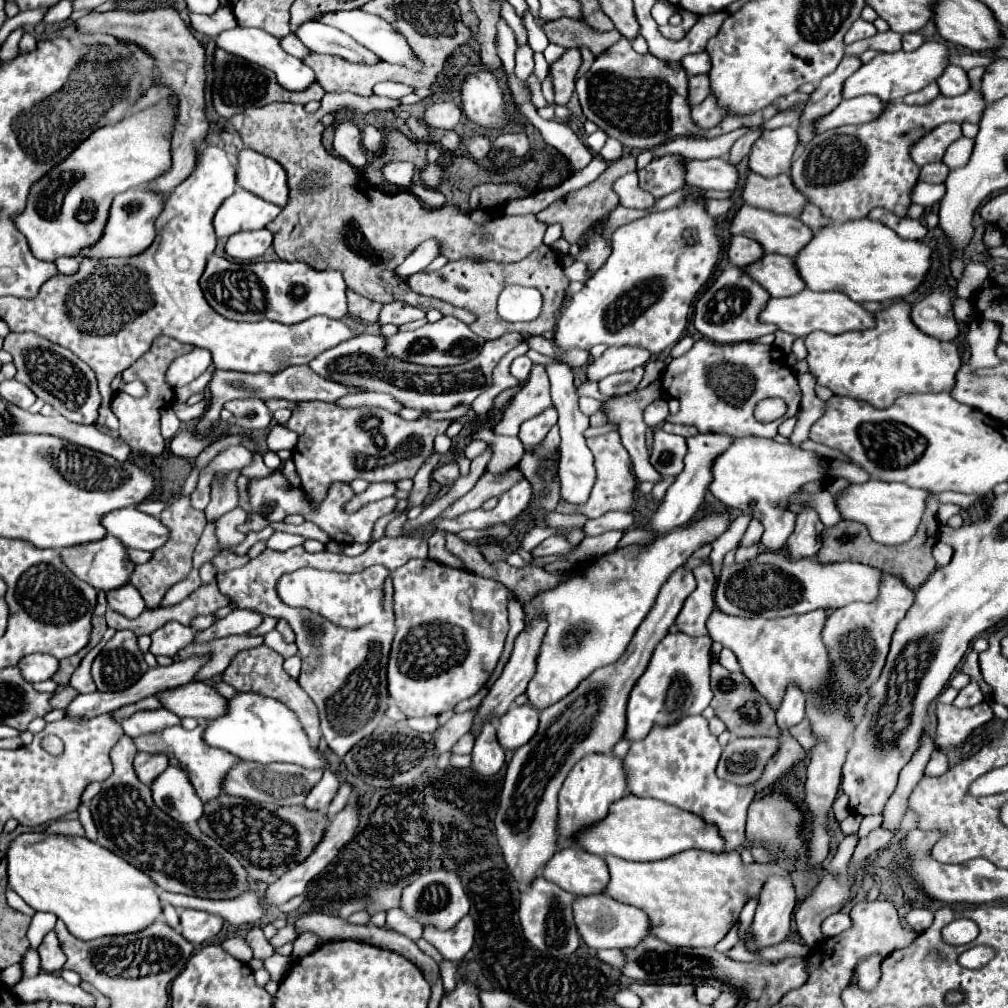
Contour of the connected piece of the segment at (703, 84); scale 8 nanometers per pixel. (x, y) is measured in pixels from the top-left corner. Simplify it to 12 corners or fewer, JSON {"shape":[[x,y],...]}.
{"shape":[[707,74],[689,78],[689,106],[709,96]]}

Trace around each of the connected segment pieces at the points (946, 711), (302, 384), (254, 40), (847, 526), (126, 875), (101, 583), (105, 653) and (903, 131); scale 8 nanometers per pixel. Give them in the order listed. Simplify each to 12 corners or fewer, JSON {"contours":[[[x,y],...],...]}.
{"contours":[[[937,704],[937,744],[951,748],[967,740],[993,712]],[[309,366],[243,374],[215,370],[211,406],[195,428],[209,436],[223,404],[235,398],[337,402],[345,388]],[[259,28],[215,38],[229,54],[267,70],[287,90],[305,90],[315,74]],[[929,494],[903,546],[871,540],[853,520],[825,528],[819,562],[857,560],[919,588],[937,568],[939,502]],[[29,832],[9,888],[81,940],[161,916],[153,880],[83,836]],[[111,534],[63,548],[61,560],[97,590],[127,584],[133,562]],[[121,630],[93,660],[101,692],[125,690],[149,666]],[[979,90],[817,134],[791,180],[831,222],[907,218],[911,148],[979,122]]]}

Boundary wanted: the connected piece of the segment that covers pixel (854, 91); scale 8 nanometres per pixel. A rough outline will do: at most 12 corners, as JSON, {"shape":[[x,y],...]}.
{"shape":[[947,48],[877,54],[843,84],[843,98],[901,100],[937,80]]}

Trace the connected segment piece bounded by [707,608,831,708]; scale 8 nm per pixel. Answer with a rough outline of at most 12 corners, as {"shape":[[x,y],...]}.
{"shape":[[715,608],[707,630],[777,708],[825,690],[825,610],[765,620]]}

